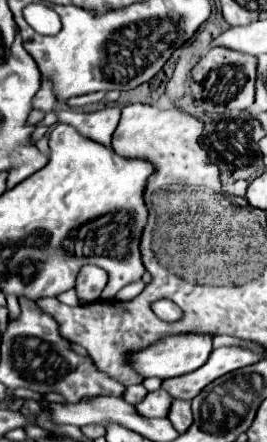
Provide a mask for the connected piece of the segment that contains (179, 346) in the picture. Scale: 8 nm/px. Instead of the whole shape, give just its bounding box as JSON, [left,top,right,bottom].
[131,334,211,378]

